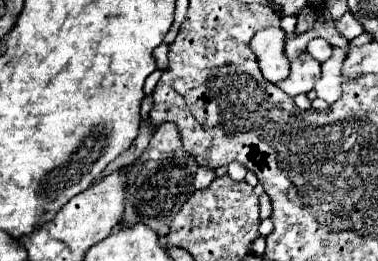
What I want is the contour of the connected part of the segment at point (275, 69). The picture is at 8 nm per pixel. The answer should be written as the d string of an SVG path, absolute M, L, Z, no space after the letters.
M263 29L251 41L251 49L259 59L261 73L271 83L279 83L289 77L289 61L283 55L285 37L287 35L283 29Z

